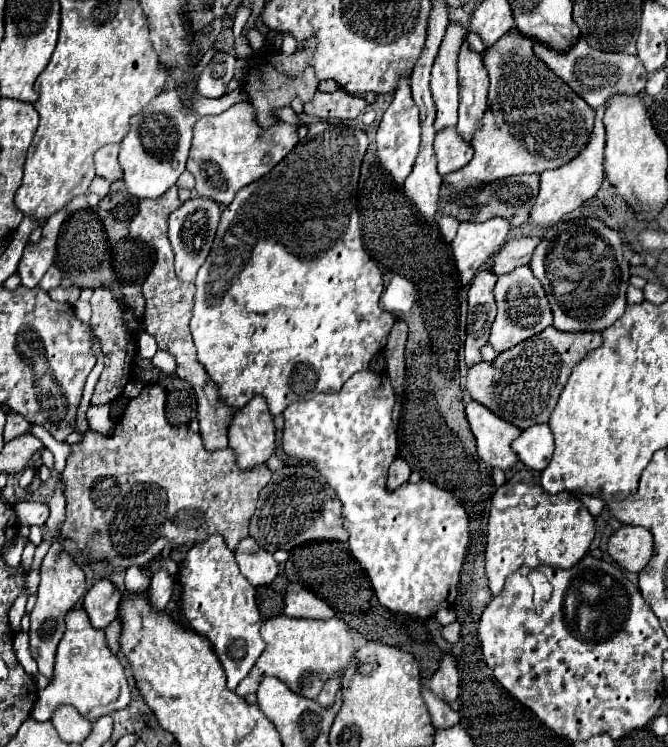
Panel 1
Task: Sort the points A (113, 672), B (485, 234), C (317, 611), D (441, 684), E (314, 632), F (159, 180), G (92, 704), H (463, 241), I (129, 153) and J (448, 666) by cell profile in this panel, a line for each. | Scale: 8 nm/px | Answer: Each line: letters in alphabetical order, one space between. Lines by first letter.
A G
B H
C
D J
E
F I

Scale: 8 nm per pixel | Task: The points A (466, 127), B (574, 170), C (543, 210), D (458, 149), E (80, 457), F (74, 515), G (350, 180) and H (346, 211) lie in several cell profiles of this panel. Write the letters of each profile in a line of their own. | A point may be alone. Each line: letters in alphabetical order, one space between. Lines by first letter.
A
B C
D
E F
G H

